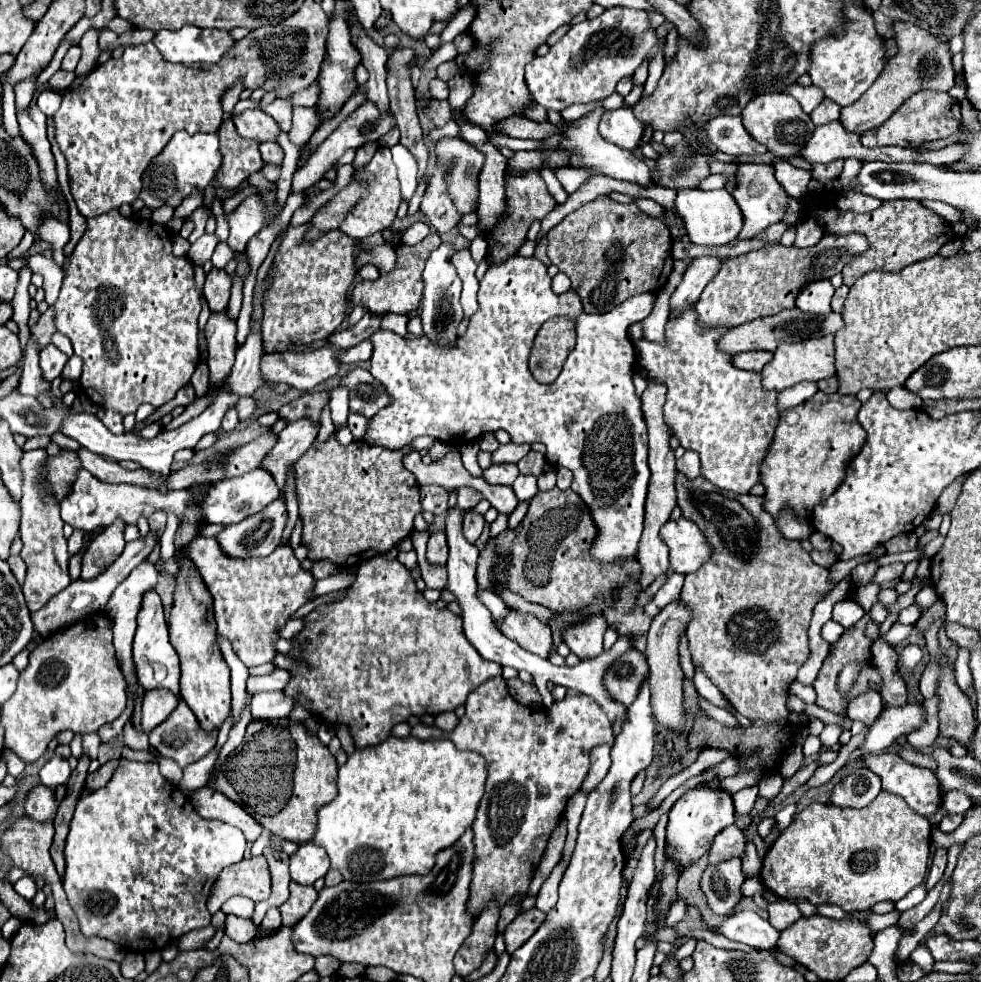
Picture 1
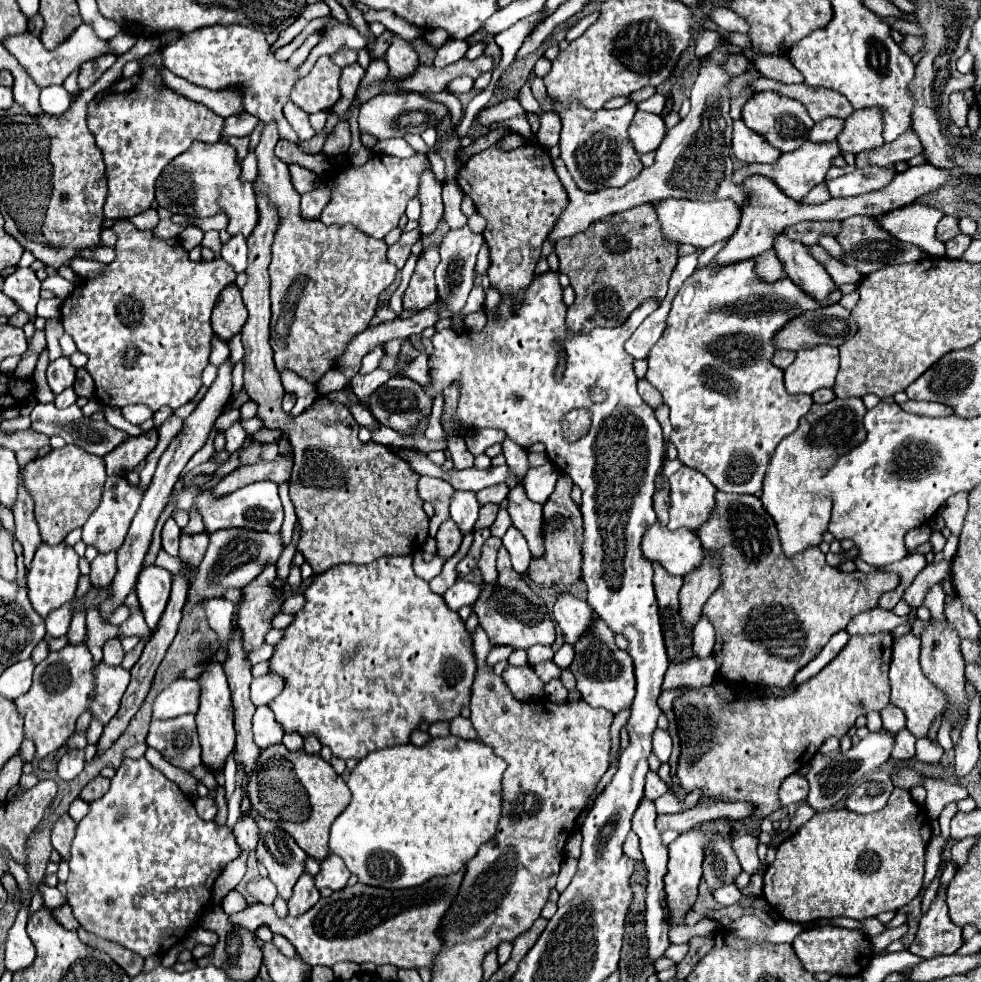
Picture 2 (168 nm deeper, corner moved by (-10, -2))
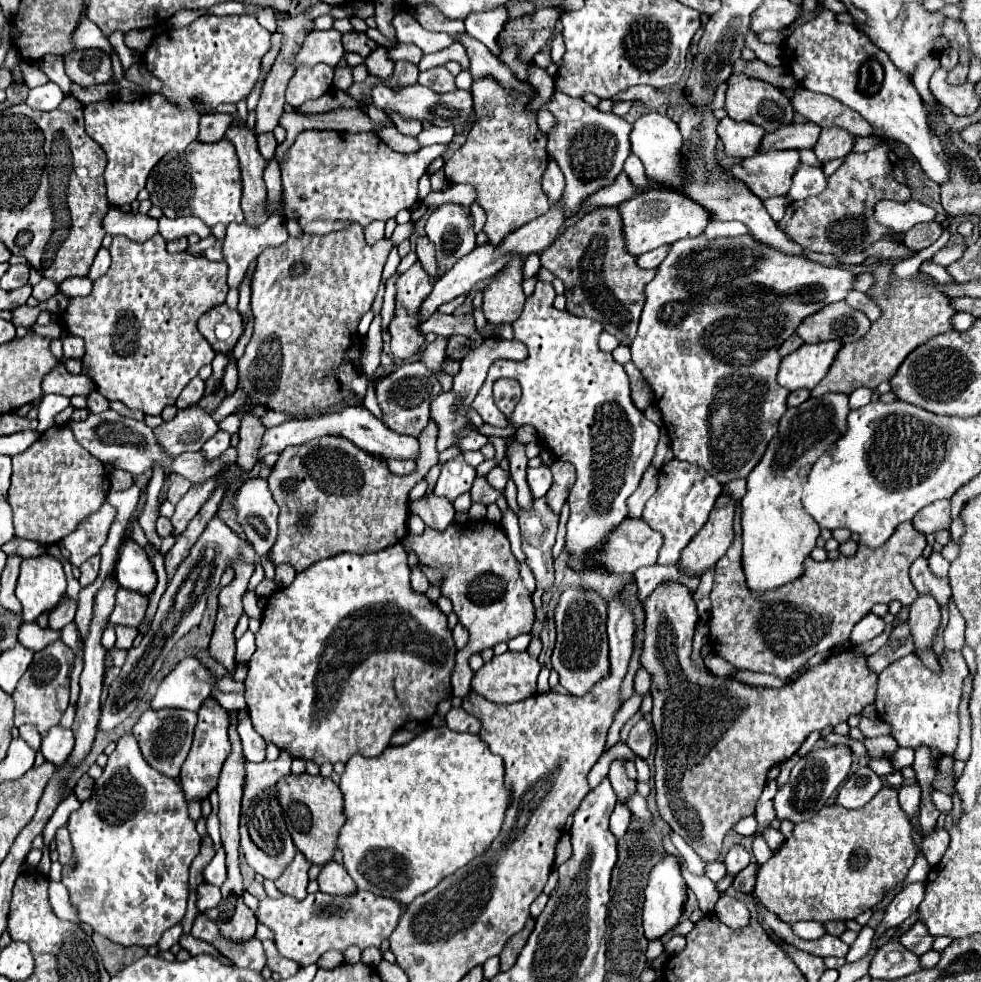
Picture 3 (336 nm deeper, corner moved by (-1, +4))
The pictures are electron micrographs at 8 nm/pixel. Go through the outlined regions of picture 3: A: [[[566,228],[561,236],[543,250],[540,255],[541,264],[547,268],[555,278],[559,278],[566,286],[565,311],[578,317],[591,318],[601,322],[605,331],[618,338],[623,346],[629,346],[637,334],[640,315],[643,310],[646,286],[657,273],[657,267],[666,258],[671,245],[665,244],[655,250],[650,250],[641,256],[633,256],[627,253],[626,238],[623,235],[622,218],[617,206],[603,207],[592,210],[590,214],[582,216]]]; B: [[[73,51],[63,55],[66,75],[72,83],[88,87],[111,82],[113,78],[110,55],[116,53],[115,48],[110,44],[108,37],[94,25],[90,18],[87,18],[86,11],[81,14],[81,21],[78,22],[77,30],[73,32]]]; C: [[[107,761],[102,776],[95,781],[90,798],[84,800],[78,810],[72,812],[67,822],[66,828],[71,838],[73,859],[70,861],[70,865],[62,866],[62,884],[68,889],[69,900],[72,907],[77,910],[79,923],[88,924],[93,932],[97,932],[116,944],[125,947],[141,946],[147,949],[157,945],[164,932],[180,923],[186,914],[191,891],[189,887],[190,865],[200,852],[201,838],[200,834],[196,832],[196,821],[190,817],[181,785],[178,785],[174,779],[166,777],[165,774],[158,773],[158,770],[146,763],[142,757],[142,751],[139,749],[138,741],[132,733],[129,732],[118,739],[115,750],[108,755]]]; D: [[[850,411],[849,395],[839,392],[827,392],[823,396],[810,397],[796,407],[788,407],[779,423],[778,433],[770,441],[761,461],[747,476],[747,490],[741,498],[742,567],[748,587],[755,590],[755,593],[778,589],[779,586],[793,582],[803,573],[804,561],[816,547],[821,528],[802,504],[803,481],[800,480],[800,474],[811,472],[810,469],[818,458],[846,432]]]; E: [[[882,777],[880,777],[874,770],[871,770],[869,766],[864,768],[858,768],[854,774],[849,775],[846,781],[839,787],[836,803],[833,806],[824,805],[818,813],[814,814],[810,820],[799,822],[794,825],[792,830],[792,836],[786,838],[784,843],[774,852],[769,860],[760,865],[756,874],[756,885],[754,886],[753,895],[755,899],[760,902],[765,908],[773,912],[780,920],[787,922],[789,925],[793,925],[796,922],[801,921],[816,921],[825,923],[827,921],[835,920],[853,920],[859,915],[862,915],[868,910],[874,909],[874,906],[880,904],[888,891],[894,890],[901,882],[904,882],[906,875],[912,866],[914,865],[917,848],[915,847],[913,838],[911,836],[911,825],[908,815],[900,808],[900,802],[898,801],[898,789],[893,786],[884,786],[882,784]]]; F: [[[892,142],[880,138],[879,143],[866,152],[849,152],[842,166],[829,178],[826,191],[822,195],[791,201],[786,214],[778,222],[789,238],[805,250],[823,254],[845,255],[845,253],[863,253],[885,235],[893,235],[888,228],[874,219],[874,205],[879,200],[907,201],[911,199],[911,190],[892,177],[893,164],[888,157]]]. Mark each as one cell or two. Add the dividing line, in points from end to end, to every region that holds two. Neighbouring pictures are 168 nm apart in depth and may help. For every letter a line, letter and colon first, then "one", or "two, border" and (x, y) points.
A: two, border (637, 256), (636, 262), (641, 267), (656, 268)
B: two, border (73, 50), (98, 48), (111, 54)
C: one
D: one
E: two, border (882, 786), (861, 807), (847, 808), (836, 804)
F: one

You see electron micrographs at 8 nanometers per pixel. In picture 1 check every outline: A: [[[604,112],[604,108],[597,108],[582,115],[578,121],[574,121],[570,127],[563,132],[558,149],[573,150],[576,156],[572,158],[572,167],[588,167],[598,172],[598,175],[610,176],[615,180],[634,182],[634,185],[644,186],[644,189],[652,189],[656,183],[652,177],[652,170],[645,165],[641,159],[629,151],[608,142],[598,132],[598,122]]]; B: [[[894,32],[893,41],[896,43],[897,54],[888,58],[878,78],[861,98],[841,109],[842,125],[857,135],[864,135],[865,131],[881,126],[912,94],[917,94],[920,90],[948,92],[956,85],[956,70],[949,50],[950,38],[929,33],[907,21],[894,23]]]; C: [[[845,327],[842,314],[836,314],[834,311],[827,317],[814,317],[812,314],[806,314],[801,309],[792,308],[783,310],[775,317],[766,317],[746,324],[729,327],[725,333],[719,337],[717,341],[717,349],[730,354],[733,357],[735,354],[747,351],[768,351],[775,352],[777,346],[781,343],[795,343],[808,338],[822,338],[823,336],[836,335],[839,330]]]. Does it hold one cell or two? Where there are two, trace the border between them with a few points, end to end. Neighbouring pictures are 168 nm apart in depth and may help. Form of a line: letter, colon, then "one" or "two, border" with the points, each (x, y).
A: one
B: one
C: one

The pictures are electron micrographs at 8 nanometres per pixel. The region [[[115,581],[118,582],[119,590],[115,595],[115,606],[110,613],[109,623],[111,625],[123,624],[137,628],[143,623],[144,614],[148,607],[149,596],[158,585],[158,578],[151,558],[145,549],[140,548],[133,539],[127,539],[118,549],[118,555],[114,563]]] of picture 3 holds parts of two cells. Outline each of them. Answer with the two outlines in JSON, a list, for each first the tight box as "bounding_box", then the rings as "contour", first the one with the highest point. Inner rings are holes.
[{"bounding_box":[114,539,158,596],"contour":[[[127,539],[126,543],[119,547],[114,563],[114,573],[119,588],[131,590],[143,596],[151,596],[158,585],[151,558],[133,539]]]},{"bounding_box":[109,588,149,628],"contour":[[[119,588],[115,595],[115,606],[110,613],[109,623],[137,628],[140,623],[143,623],[148,600],[149,598],[143,594]]]}]

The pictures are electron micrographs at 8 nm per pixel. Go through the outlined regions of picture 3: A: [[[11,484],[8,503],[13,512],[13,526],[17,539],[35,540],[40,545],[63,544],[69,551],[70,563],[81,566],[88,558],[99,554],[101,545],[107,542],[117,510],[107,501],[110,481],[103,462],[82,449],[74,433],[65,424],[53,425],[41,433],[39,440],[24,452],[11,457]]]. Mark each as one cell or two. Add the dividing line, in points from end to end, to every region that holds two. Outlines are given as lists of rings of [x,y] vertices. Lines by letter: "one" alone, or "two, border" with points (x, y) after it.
A: two, border (106, 501), (84, 517), (60, 543)

